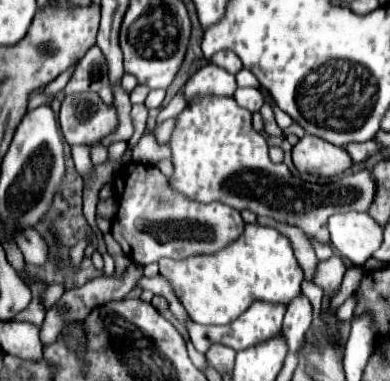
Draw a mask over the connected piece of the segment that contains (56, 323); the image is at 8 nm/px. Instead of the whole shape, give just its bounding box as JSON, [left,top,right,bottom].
[40,262,144,344]

